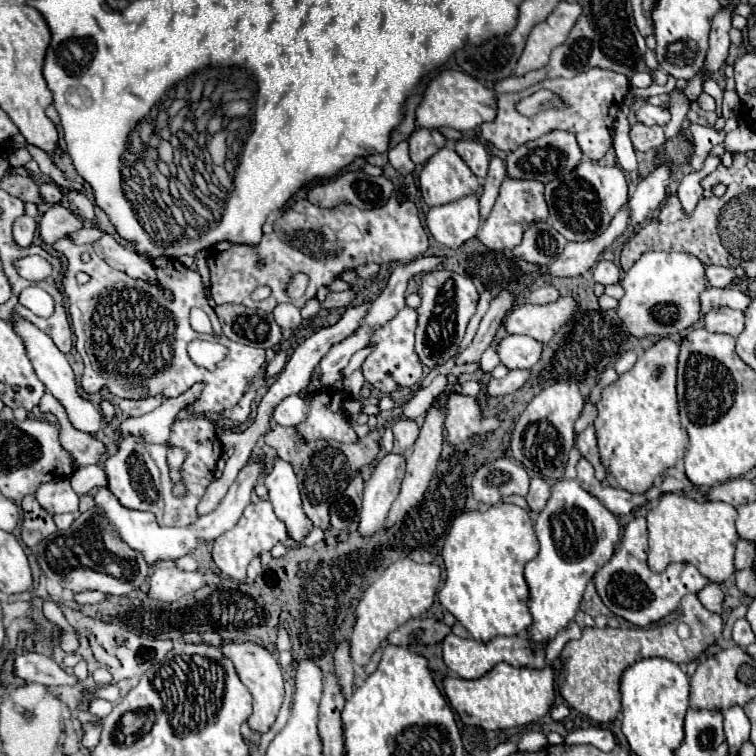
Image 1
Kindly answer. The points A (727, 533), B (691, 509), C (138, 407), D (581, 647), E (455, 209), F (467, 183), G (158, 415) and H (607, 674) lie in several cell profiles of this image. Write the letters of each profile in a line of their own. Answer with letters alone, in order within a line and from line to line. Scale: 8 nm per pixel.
A B
C
D H
E
F
G

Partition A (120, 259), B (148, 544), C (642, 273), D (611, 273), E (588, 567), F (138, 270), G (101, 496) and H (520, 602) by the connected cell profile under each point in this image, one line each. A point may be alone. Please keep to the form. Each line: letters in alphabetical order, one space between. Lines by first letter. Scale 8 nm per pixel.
A F
B G
C
D
E
H

